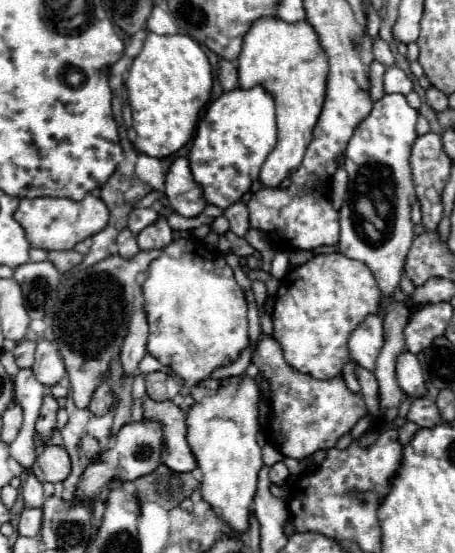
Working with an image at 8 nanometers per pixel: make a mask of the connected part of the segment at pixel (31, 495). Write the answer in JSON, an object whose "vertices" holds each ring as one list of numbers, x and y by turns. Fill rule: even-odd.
{"vertices":[[29,469,29,477,27,481,21,485,21,497,23,497,23,507,43,507,43,487,37,481,37,477,33,475,33,471]]}

